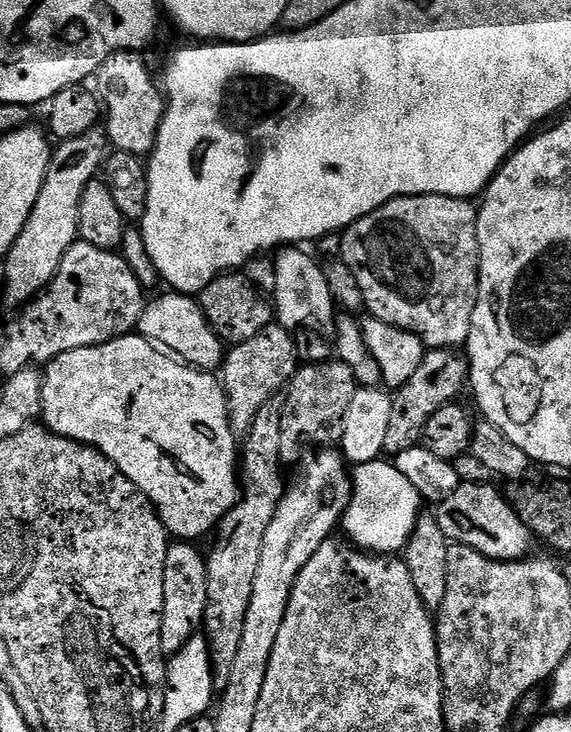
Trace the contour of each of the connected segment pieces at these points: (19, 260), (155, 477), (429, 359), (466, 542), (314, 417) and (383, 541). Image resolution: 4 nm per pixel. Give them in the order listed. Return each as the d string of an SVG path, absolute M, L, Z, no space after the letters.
M97 126L91 128L86 134L82 134L78 138L70 138L69 140L57 143L52 153L52 161L48 167L46 174L46 182L42 182L42 194L38 194L38 202L34 202L34 210L30 210L30 218L26 218L26 226L22 226L22 234L18 234L18 242L14 242L14 246L10 246L8 255L3 257L2 264L4 264L4 300L8 304L20 304L24 306L29 303L33 298L40 295L40 293L47 287L49 281L56 276L58 266L62 262L62 258L66 254L66 250L70 250L70 246L77 243L78 240L78 202L82 202L82 190L86 190L86 186L92 180L97 179L98 173L101 171L102 165L106 160L106 151L109 147L108 134L103 127Z
M121 334L105 344L58 354L58 358L48 361L42 375L40 416L44 427L49 428L55 436L70 438L79 444L89 444L91 448L96 448L106 458L110 458L110 462L114 462L114 466L118 466L118 470L122 470L122 474L126 474L126 478L130 478L130 482L134 482L138 490L148 495L149 502L156 508L161 522L173 537L184 542L199 541L199 536L206 535L208 531L209 535L219 525L220 519L235 506L238 499L238 436L228 417L228 397L224 395L221 381L217 377L215 380L212 372L202 372L190 367L151 344L145 336Z
M434 348L425 351L422 366L418 371L392 396L392 409L390 410L390 423L386 429L386 442L384 452L389 457L395 458L402 454L402 450L417 447L420 440L420 431L430 420L430 414L442 405L449 403L448 392L465 391L468 380L468 365L463 359L456 357L455 351L447 348Z
M461 483L444 500L439 501L434 515L442 534L454 544L461 544L489 560L522 560L534 543L532 531L512 507L509 497L491 483Z
M335 358L323 362L308 362L297 367L282 392L281 457L288 458L299 448L335 445L340 423L346 409L350 407L350 398L354 398L357 387L354 374L350 374L350 368Z
M387 459L371 460L365 464L355 465L351 473L352 498L342 517L342 532L349 536L357 549L373 554L403 553L416 521L422 515L422 497L408 479L402 475L395 463Z

